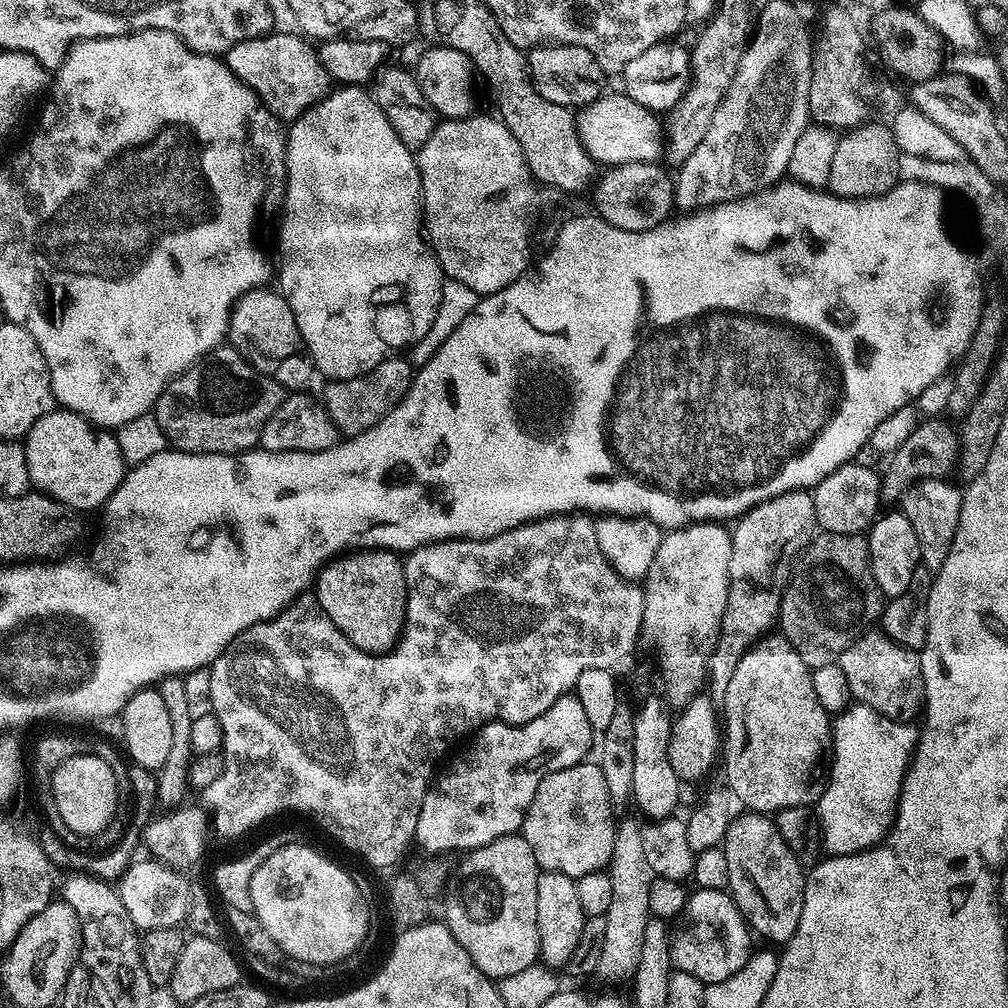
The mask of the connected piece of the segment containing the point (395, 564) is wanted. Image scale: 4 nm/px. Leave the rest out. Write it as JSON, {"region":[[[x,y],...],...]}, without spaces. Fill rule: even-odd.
{"region":[[[382,548],[352,550],[329,560],[314,581],[314,595],[338,630],[358,650],[373,654],[391,652],[404,630],[408,587],[404,565],[395,552]]]}

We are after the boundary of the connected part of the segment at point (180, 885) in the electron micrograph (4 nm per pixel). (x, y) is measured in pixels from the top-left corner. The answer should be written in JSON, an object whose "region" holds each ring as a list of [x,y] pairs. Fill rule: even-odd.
{"region":[[[154,858],[140,861],[135,859],[121,876],[118,891],[126,906],[132,924],[141,931],[157,929],[163,926],[179,927],[186,919],[189,908],[191,883],[184,880],[183,873]]]}

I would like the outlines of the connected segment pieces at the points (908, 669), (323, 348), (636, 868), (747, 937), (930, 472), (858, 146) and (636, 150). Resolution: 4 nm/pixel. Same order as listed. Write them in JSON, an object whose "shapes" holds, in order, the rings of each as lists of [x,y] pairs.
{"shapes":[[[[880,630],[859,636],[839,658],[842,674],[850,682],[853,701],[873,708],[891,720],[915,721],[924,708],[924,679],[919,651],[894,642]]],[[[340,86],[328,93],[327,98],[308,108],[300,117],[291,121],[286,132],[288,142],[288,183],[284,186],[284,203],[280,220],[280,264],[278,260],[279,291],[283,292],[290,310],[294,310],[294,322],[298,322],[300,339],[308,356],[312,359],[312,367],[328,380],[345,380],[358,378],[378,362],[387,360],[389,356],[403,353],[405,349],[426,330],[430,330],[430,322],[434,322],[434,314],[438,314],[438,302],[442,302],[442,286],[446,279],[444,271],[436,255],[422,235],[422,201],[420,199],[420,171],[416,165],[413,149],[407,148],[394,134],[394,126],[382,114],[376,105],[375,95],[364,93],[360,86]]],[[[621,817],[617,823],[614,852],[606,870],[613,886],[613,898],[605,916],[607,920],[605,940],[594,973],[596,978],[599,977],[604,982],[625,982],[625,984],[633,979],[642,949],[644,929],[652,917],[649,910],[649,894],[653,877],[646,860],[646,852],[642,847],[641,823],[637,817],[634,817],[635,819],[626,817]]],[[[696,888],[689,895],[684,909],[676,917],[669,935],[671,967],[678,972],[694,974],[694,978],[698,978],[706,986],[714,982],[726,982],[730,974],[738,974],[738,970],[746,966],[748,957],[754,951],[752,940],[754,941],[753,933],[738,910],[738,906],[732,901],[731,892],[722,888]]],[[[944,418],[921,419],[910,438],[887,457],[888,469],[883,469],[880,478],[881,501],[899,501],[919,480],[938,480],[947,477],[955,469],[956,456],[960,452],[960,437],[957,429],[953,425],[951,428],[947,422]]],[[[865,122],[856,128],[847,129],[839,137],[834,158],[831,159],[827,191],[835,193],[836,196],[849,196],[852,199],[886,194],[901,179],[900,154],[901,150],[887,123]]],[[[623,91],[611,92],[579,109],[576,129],[582,146],[600,166],[655,161],[656,155],[662,152],[662,124],[656,121],[659,120],[657,113],[646,106],[638,106],[638,102],[624,95]]]]}

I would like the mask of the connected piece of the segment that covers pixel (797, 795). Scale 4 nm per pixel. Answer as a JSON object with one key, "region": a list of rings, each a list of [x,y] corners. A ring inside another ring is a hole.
{"region":[[[772,634],[767,637],[767,640],[768,644],[757,643],[746,654],[742,654],[742,662],[738,662],[738,667],[734,669],[734,674],[730,677],[730,682],[724,691],[722,697],[722,703],[724,703],[724,714],[722,710],[722,760],[724,756],[724,776],[728,779],[725,780],[726,787],[734,790],[734,794],[738,794],[738,798],[742,798],[745,809],[761,814],[775,814],[790,806],[815,805],[816,801],[820,799],[820,795],[824,793],[826,757],[829,755],[832,743],[833,721],[830,719],[830,713],[824,709],[822,702],[818,702],[818,697],[814,694],[812,673],[806,666],[806,662],[802,662],[802,658],[798,658],[796,651],[788,645],[783,636]]]}

